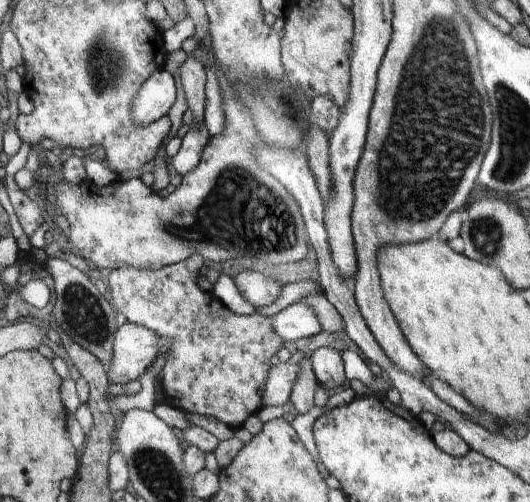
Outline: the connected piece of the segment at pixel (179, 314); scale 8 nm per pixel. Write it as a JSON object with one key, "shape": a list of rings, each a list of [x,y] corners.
{"shape":[[[194,253],[190,258],[155,271],[122,265],[107,272],[108,299],[128,322],[153,330],[163,342],[172,344],[162,370],[161,388],[166,404],[190,414],[214,416],[235,430],[248,416],[263,407],[263,394],[272,363],[270,358],[285,345],[274,330],[273,318],[258,312],[238,316],[228,310],[209,289],[199,289],[196,279],[204,272],[205,260]]]}

